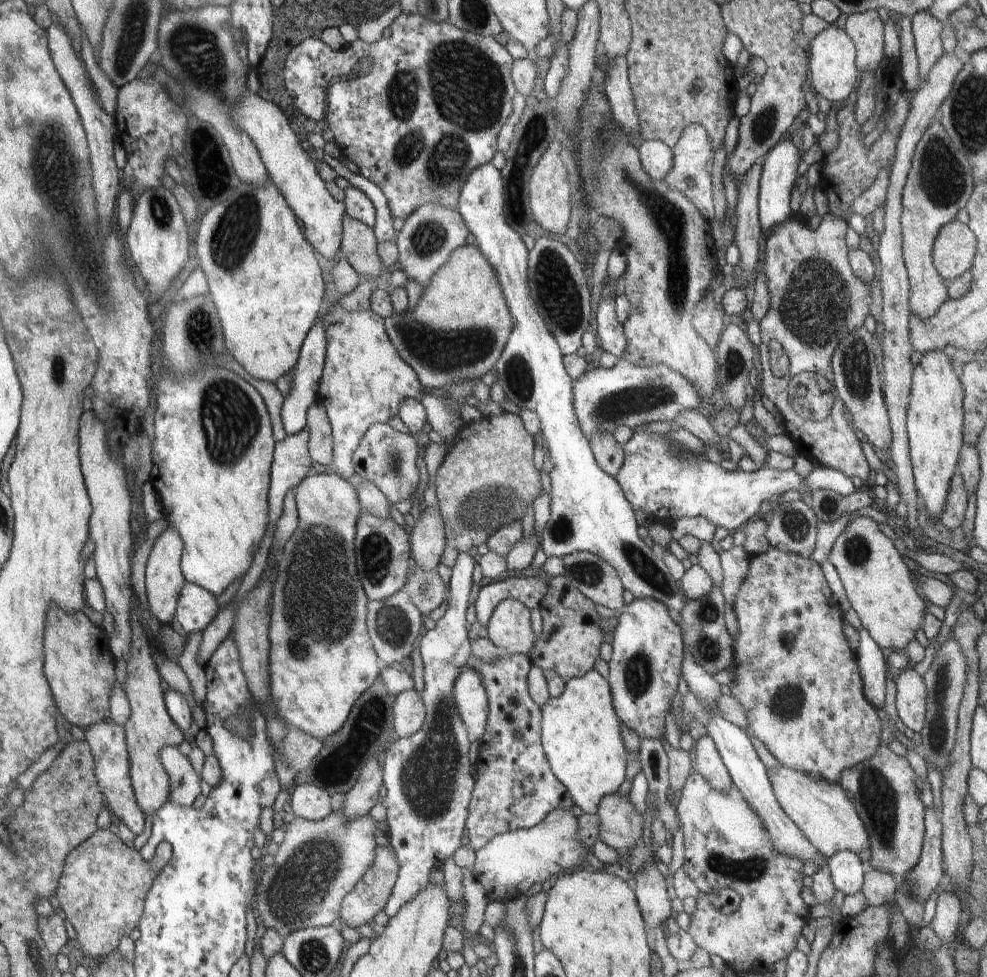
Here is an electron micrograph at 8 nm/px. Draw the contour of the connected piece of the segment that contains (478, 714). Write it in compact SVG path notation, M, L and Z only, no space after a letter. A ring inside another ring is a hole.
M462 668L454 684L453 704L469 742L479 741L486 729L488 702L482 682L473 668Z

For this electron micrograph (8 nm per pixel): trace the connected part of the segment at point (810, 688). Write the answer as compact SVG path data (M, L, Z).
M770 546L766 553L755 555L749 560L747 576L735 602L733 603L735 618L738 619L738 634L733 641L733 658L734 664L730 666L734 680L730 686L732 697L744 708L749 724L749 732L757 737L760 742L766 745L766 749L772 753L774 759L786 768L802 772L808 777L820 778L826 783L839 785L841 775L850 768L868 761L881 746L881 723L878 718L878 712L872 707L872 704L865 698L863 692L862 678L855 660L855 652L850 649L850 644L843 630L843 612L838 607L838 602L828 587L821 566L810 557L802 557L798 554L786 553Z

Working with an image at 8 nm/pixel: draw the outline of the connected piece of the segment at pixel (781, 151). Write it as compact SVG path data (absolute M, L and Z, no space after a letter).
M791 138L787 141L780 141L779 144L772 148L762 159L761 178L759 179L758 190L758 209L759 222L765 233L770 228L782 223L786 218L792 216L790 209L791 192L794 186L798 184L797 167L801 161L799 146L795 145Z

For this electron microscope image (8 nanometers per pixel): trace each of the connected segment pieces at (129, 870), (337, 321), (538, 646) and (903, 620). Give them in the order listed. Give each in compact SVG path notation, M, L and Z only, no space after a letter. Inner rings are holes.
M99 829L85 842L75 847L65 859L62 875L55 893L60 901L60 907L66 914L66 921L76 930L78 937L78 953L89 957L105 957L117 954L119 939L123 935L130 936L132 930L138 927L143 914L146 894L153 886L158 874L172 859L173 849L168 842L160 842L155 856L151 860L142 859L138 850L126 846L124 842L110 830Z
M334 304L321 322L326 330L327 354L317 402L322 404L331 425L337 475L355 482L353 457L370 426L388 423L398 415L404 398L421 401L425 390L416 372L392 345L383 319L372 310L352 313Z
M565 575L554 576L540 602L542 631L535 640L528 659L542 671L553 671L562 679L582 677L594 669L599 649L608 638L600 628L601 617L594 602L582 595Z
M856 518L850 522L845 532L836 540L831 549L829 560L836 568L838 577L844 586L849 604L860 618L862 627L881 650L893 650L903 653L908 644L915 640L916 631L923 625L925 600L922 600L910 580L910 572L904 563L901 553L871 518Z

